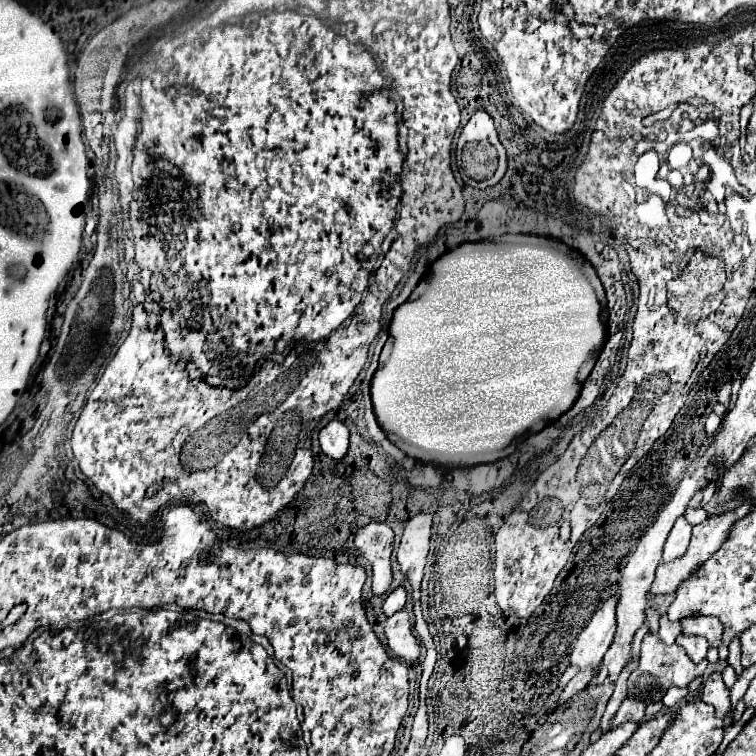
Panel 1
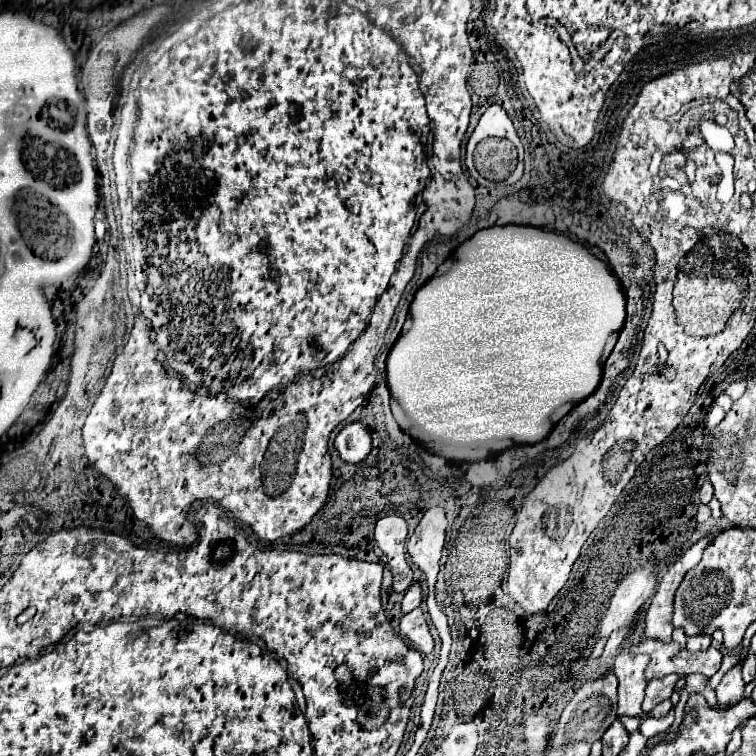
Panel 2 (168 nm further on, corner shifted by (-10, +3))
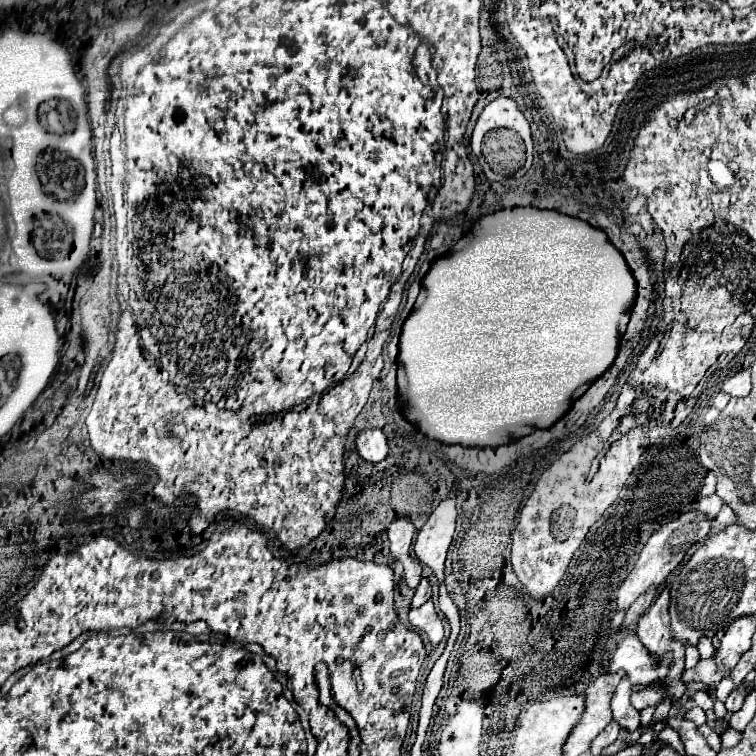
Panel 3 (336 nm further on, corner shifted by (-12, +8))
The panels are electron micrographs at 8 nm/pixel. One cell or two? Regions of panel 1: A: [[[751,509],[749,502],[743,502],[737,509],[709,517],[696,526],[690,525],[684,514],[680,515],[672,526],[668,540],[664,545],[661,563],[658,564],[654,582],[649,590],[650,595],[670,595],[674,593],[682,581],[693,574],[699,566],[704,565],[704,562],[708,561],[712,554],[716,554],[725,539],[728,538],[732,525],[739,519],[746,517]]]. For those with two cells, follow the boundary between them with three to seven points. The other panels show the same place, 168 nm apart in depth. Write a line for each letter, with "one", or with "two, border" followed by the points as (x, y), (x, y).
A: two, border (693, 526), (690, 531), (689, 543), (684, 552), (667, 562), (661, 562)

